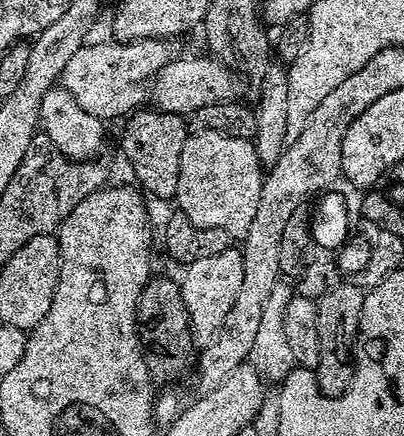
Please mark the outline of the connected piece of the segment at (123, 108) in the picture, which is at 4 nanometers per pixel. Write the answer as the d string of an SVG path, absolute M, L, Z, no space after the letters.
M160 37L143 41L107 39L107 41L98 41L95 45L93 43L84 44L80 47L80 51L76 51L76 55L72 55L72 59L68 59L68 64L64 66L60 78L61 88L66 89L68 95L72 95L72 99L76 103L80 103L80 107L84 107L84 111L88 111L88 115L96 115L106 123L110 123L113 117L125 118L145 102L142 101L145 97L147 100L148 95L147 92L145 95L142 91L142 84L145 81L146 84L153 82L156 74L171 61L170 45L169 40Z

